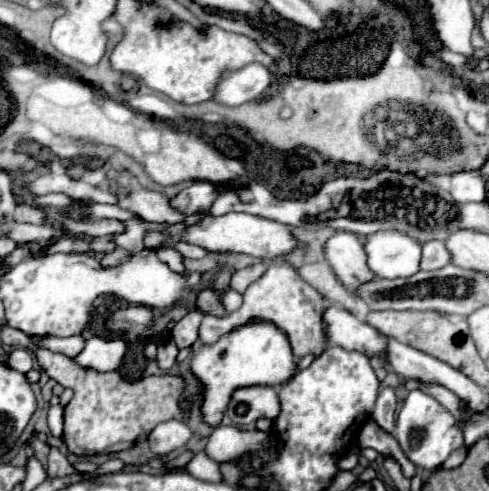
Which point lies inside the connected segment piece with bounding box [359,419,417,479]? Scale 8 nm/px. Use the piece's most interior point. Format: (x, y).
(371, 435)

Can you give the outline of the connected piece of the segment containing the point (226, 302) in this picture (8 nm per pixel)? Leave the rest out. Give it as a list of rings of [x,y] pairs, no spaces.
[[[229,289],[229,291],[225,293],[225,297],[223,297],[223,309],[227,309],[227,313],[233,313],[235,309],[239,309],[241,301],[243,301],[243,297],[241,297],[237,291]]]

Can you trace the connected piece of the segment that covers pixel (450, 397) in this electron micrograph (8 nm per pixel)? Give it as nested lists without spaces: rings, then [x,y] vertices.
[[[419,381],[419,385],[421,385],[421,389],[427,393],[427,395],[431,395],[431,397],[435,397],[447,411],[451,411],[457,419],[465,419],[467,415],[463,415],[461,411],[459,411],[459,397],[455,397],[455,393],[451,393],[447,387],[443,387],[443,385],[435,385],[435,383],[423,383],[423,381]]]

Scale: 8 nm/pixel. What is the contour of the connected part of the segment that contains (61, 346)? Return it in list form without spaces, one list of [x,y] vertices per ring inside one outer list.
[[[73,335],[73,337],[31,337],[31,341],[37,347],[49,349],[53,353],[63,353],[67,357],[75,357],[85,345],[85,339],[81,335]]]

